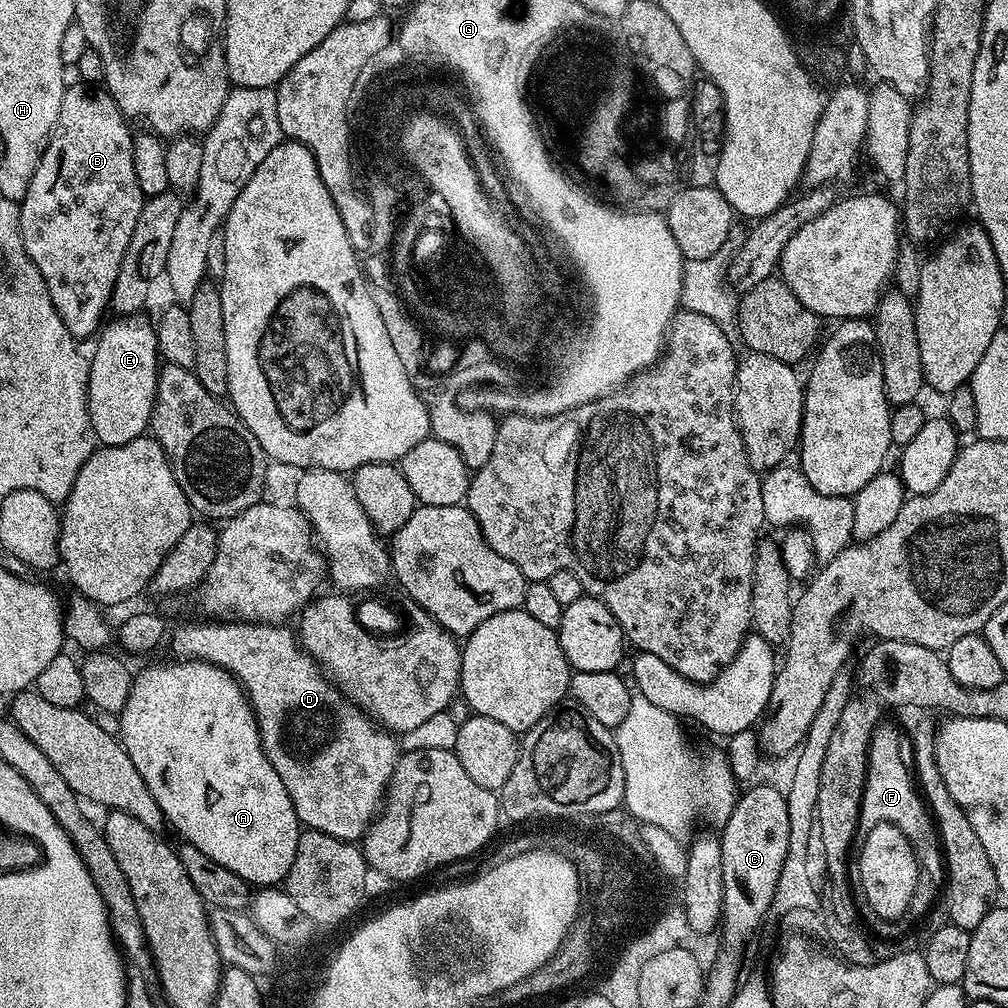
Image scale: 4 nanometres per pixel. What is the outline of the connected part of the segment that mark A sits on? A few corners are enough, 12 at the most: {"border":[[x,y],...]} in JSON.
{"border":[[224,668],[135,673],[118,739],[165,821],[249,886],[302,825]]}

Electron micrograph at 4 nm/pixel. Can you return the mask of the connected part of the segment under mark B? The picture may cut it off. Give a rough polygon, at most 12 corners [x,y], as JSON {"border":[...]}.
{"border":[[65,87],[22,246],[95,337],[146,199],[107,88]]}

